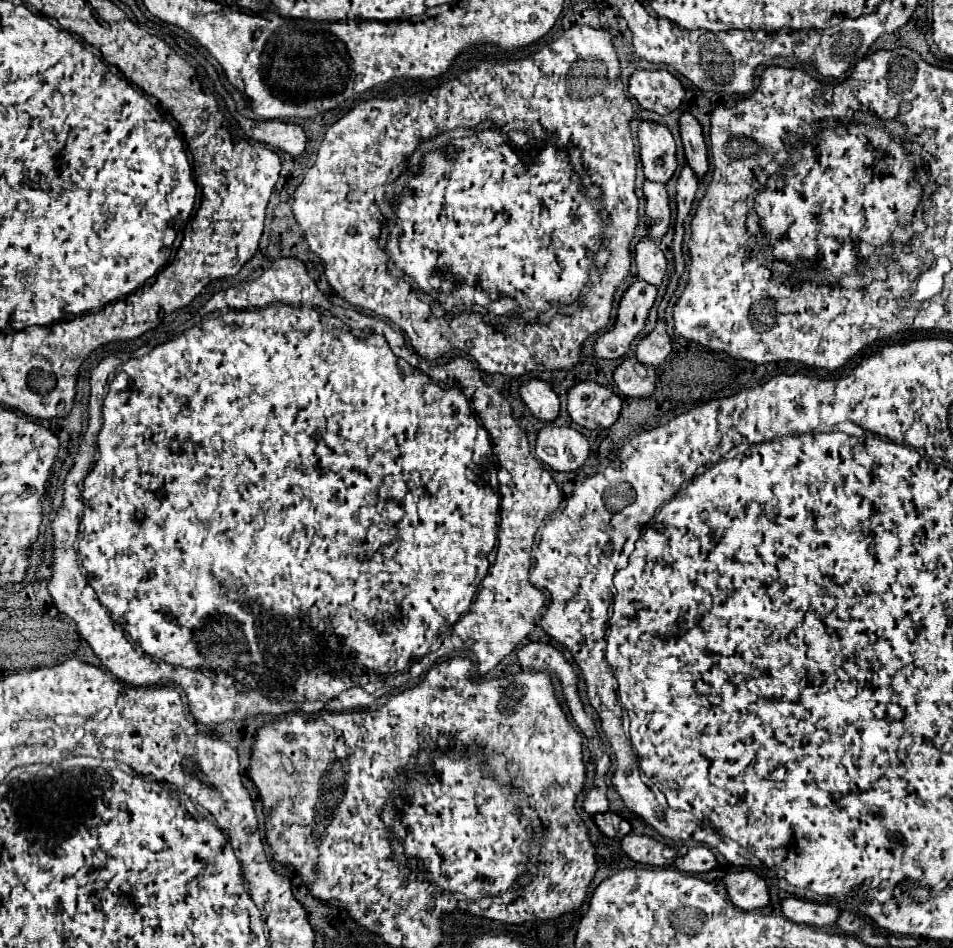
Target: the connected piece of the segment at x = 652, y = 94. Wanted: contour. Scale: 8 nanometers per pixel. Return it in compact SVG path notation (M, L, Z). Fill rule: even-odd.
M665 68L635 70L635 74L629 78L629 92L643 108L657 114L675 110L685 96L681 82Z

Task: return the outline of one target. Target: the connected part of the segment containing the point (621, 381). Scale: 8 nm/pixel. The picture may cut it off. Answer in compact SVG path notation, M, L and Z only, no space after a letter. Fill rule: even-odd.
M625 358L613 372L613 380L617 384L617 388L625 394L625 396L651 396L653 392L653 382L655 382L655 368L645 366L645 376L641 376L635 370L637 358Z

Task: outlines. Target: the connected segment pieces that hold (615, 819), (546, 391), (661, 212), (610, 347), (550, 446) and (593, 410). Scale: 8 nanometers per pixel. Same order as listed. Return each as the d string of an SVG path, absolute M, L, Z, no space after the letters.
M605 812L605 814L595 814L595 824L597 828L609 836L609 838L623 838L625 834L631 832L631 826L627 820L623 820L621 816L613 814L613 812Z
M531 378L531 380L521 384L519 396L527 404L527 408L531 410L533 416L537 416L541 420L547 420L547 422L557 418L557 414L559 414L559 398L553 392L549 382L539 380L539 378Z
M643 182L643 194L645 194L645 224L651 238L661 238L669 228L669 196L661 182Z
M635 280L625 290L617 308L617 320L613 328L603 332L595 340L593 348L599 358L619 358L627 354L629 344L645 326L655 296L657 296L657 288L653 284L647 284L645 280Z
M545 426L537 432L535 454L559 472L577 470L589 456L589 442L571 426Z
M585 380L569 388L567 410L571 420L583 428L609 428L619 418L621 398L615 396L609 388Z

